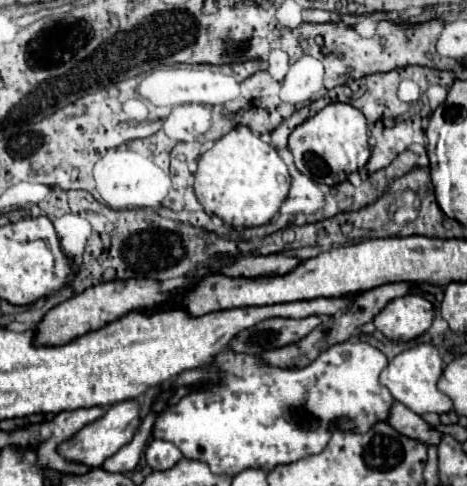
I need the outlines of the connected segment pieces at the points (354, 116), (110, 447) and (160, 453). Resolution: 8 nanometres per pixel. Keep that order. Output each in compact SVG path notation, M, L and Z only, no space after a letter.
M334 102L322 108L318 114L302 122L290 132L288 150L294 156L296 168L310 180L326 186L336 186L348 178L350 172L360 170L370 158L368 124L362 112L344 102Z
M134 400L112 404L102 418L82 428L82 432L78 432L78 436L74 436L70 444L62 444L62 458L76 464L86 464L88 468L100 468L106 458L116 454L124 444L132 440L138 426L140 426L140 410Z
M152 440L146 448L146 462L152 470L170 470L178 460L182 460L182 452L166 440Z

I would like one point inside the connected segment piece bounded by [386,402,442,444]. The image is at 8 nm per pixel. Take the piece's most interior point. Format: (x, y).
(405, 421)

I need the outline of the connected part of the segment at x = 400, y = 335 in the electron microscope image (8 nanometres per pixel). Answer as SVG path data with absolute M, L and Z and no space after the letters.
M406 294L386 304L374 318L374 326L390 340L412 340L424 334L432 326L432 320L432 304L420 294Z

